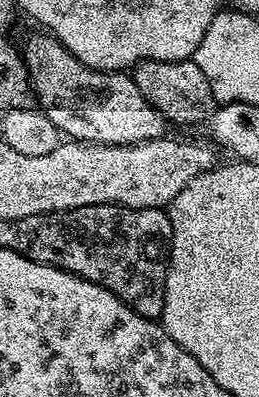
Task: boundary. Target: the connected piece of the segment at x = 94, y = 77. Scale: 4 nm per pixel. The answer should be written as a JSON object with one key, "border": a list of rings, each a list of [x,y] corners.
{"border":[[[49,33],[30,36],[22,45],[20,54],[26,60],[26,68],[30,71],[30,83],[34,86],[34,97],[37,106],[56,125],[67,140],[79,143],[99,143],[100,145],[136,145],[147,143],[153,139],[163,138],[167,134],[168,120],[150,104],[136,89],[133,78],[120,71],[97,71],[86,67],[58,39]]]}

